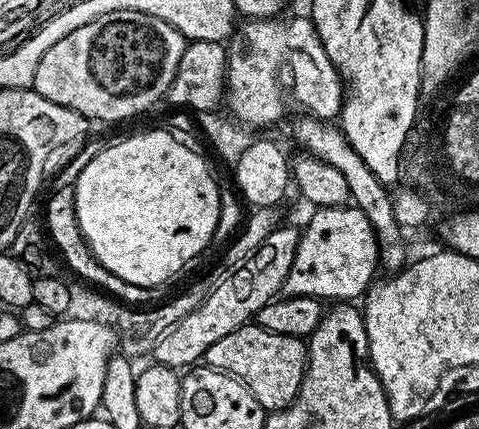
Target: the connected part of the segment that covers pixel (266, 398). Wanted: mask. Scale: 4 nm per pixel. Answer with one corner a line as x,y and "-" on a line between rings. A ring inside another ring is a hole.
257,323
242,325
225,335
208,347
204,356
209,368
219,369
244,383
268,411
287,409
293,403
306,374
307,360
308,345
303,338
263,330

